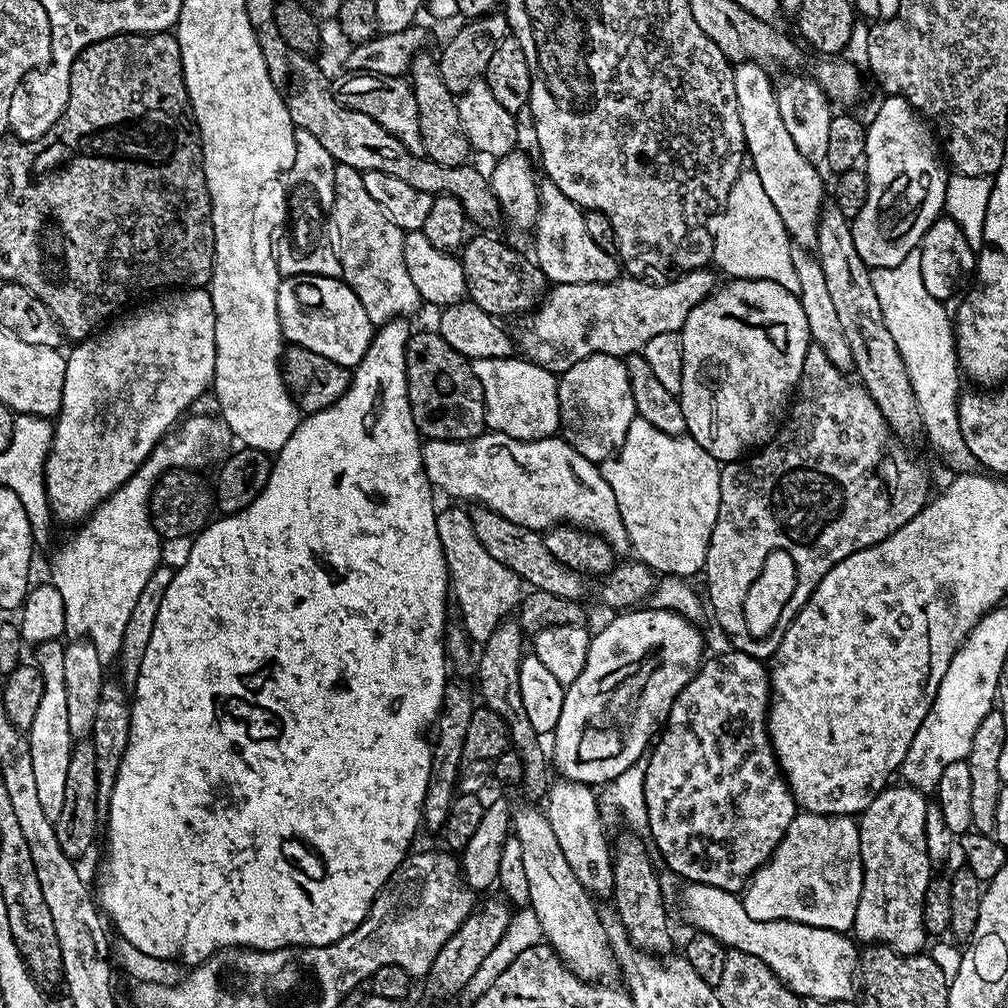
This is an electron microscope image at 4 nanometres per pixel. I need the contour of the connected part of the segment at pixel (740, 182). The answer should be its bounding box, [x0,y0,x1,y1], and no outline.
[711,170,799,293]

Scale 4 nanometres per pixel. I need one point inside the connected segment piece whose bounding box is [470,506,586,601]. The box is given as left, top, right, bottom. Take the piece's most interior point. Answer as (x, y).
(519, 548)

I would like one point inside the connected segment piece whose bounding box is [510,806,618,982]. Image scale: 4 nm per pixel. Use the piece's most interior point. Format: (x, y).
(571, 925)

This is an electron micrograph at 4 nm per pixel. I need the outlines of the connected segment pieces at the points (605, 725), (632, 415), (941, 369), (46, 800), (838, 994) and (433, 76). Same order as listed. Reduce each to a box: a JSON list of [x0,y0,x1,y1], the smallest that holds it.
[[550,606,705,786],[558,354,638,466],[871,252,976,473],[27,639,74,822],[683,882,858,1000],[410,54,470,166]]

